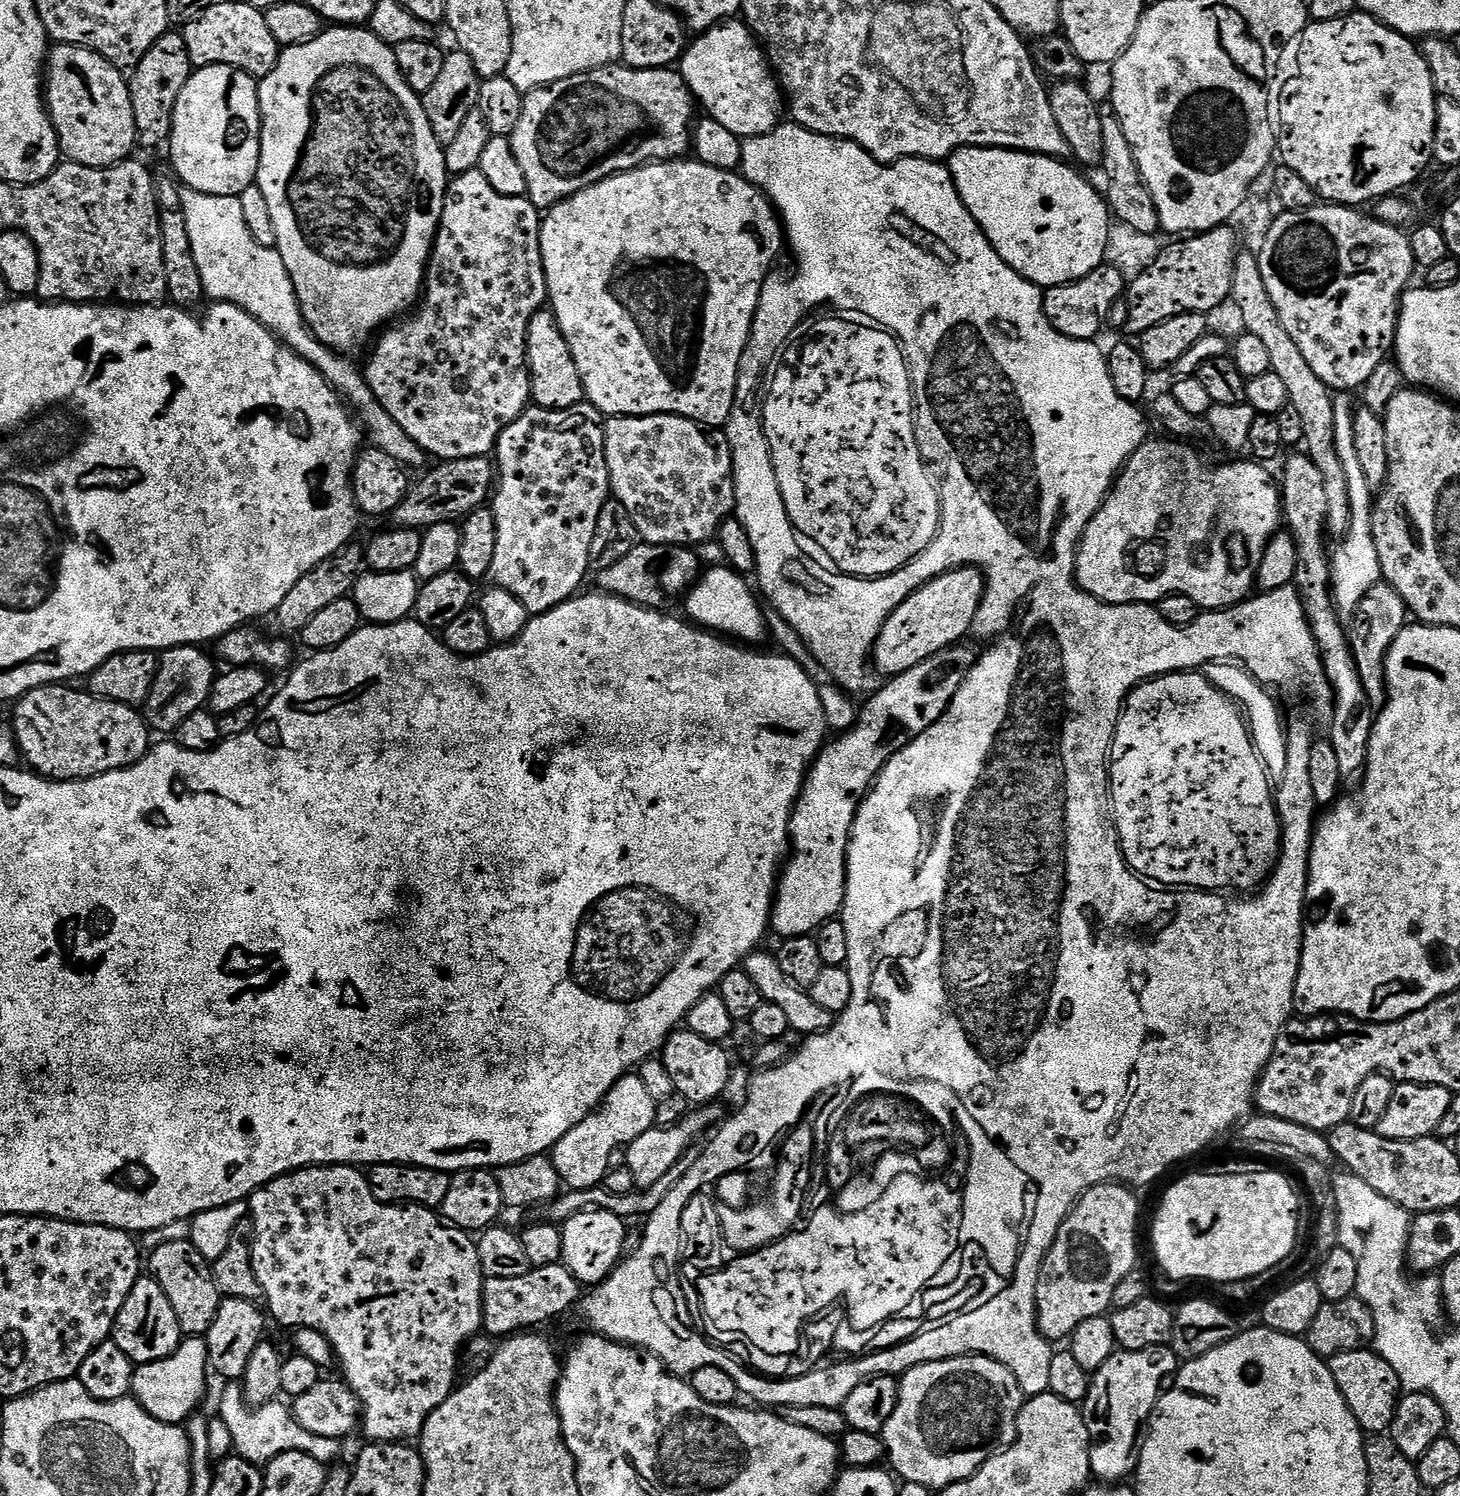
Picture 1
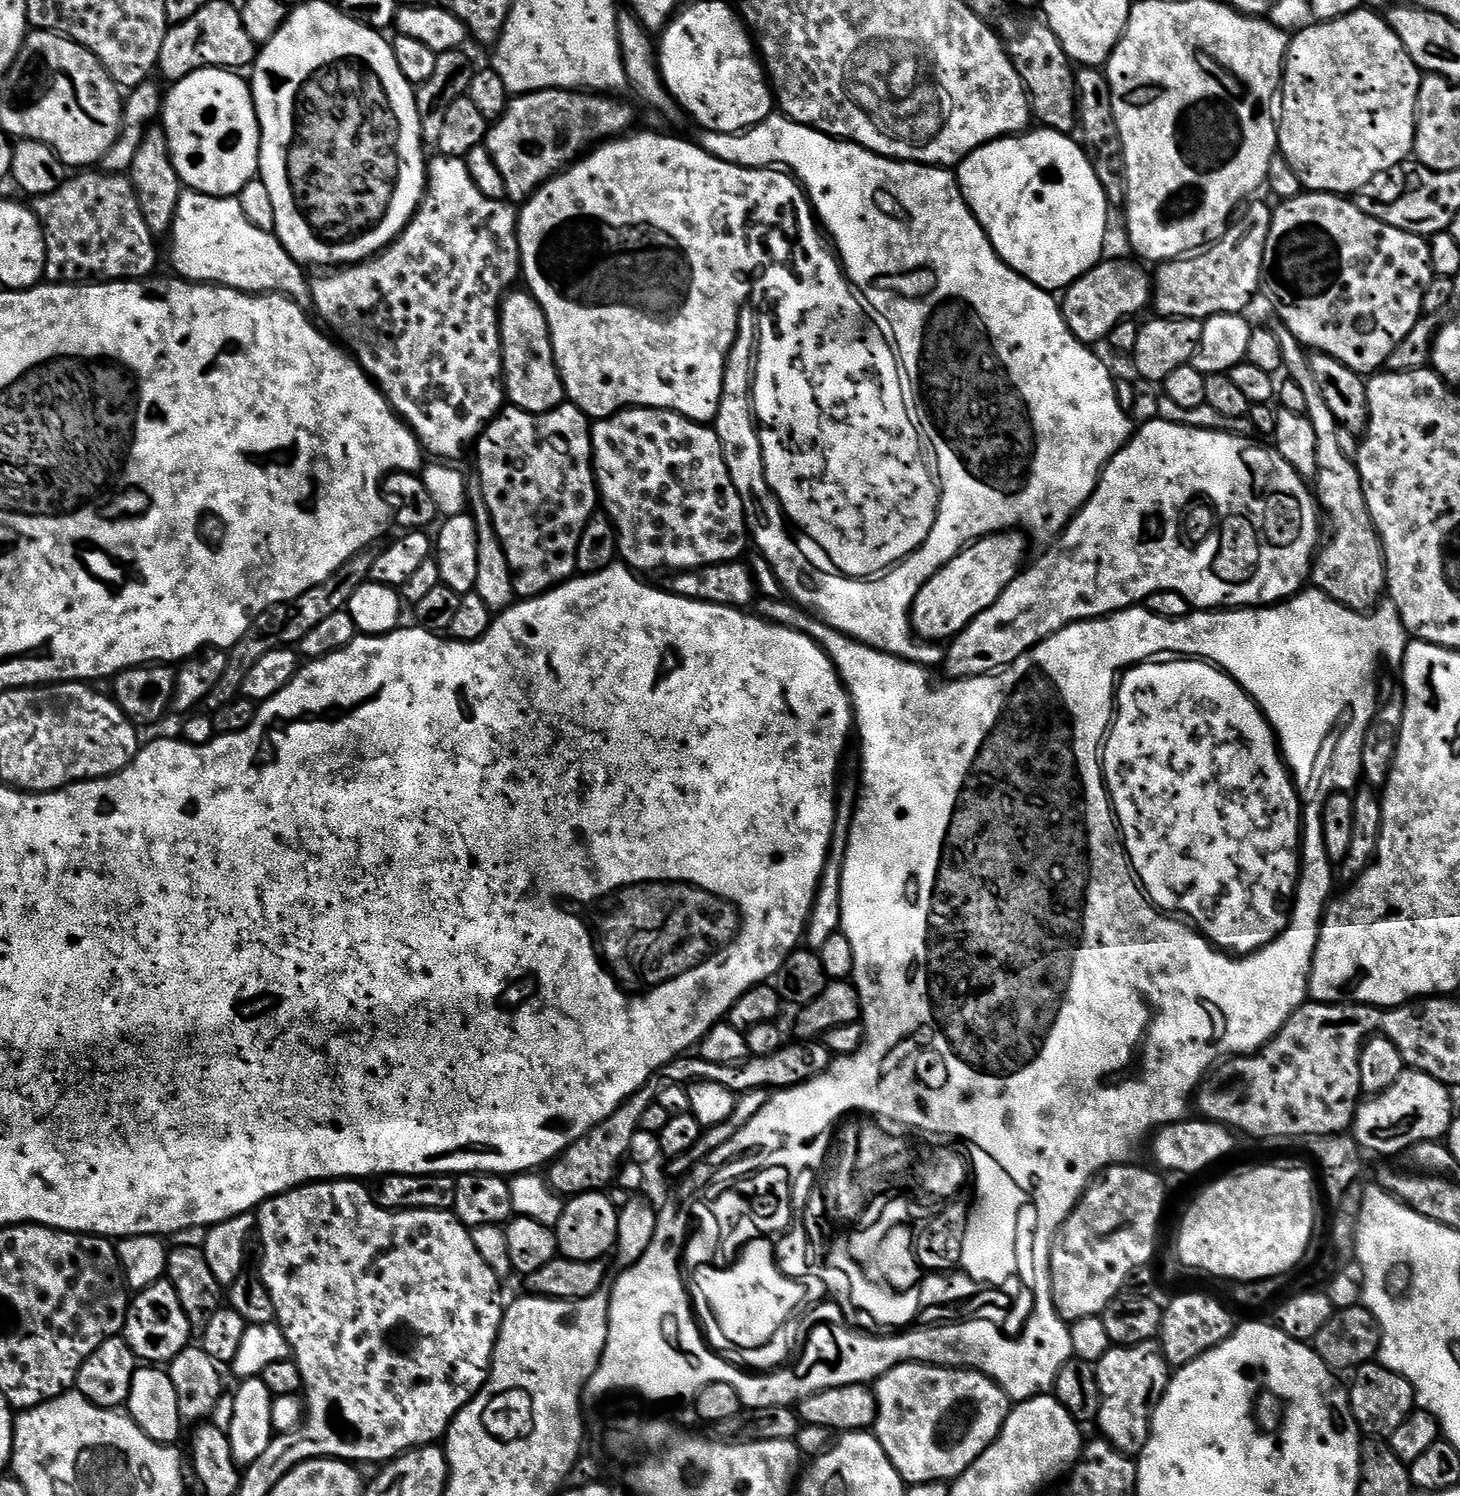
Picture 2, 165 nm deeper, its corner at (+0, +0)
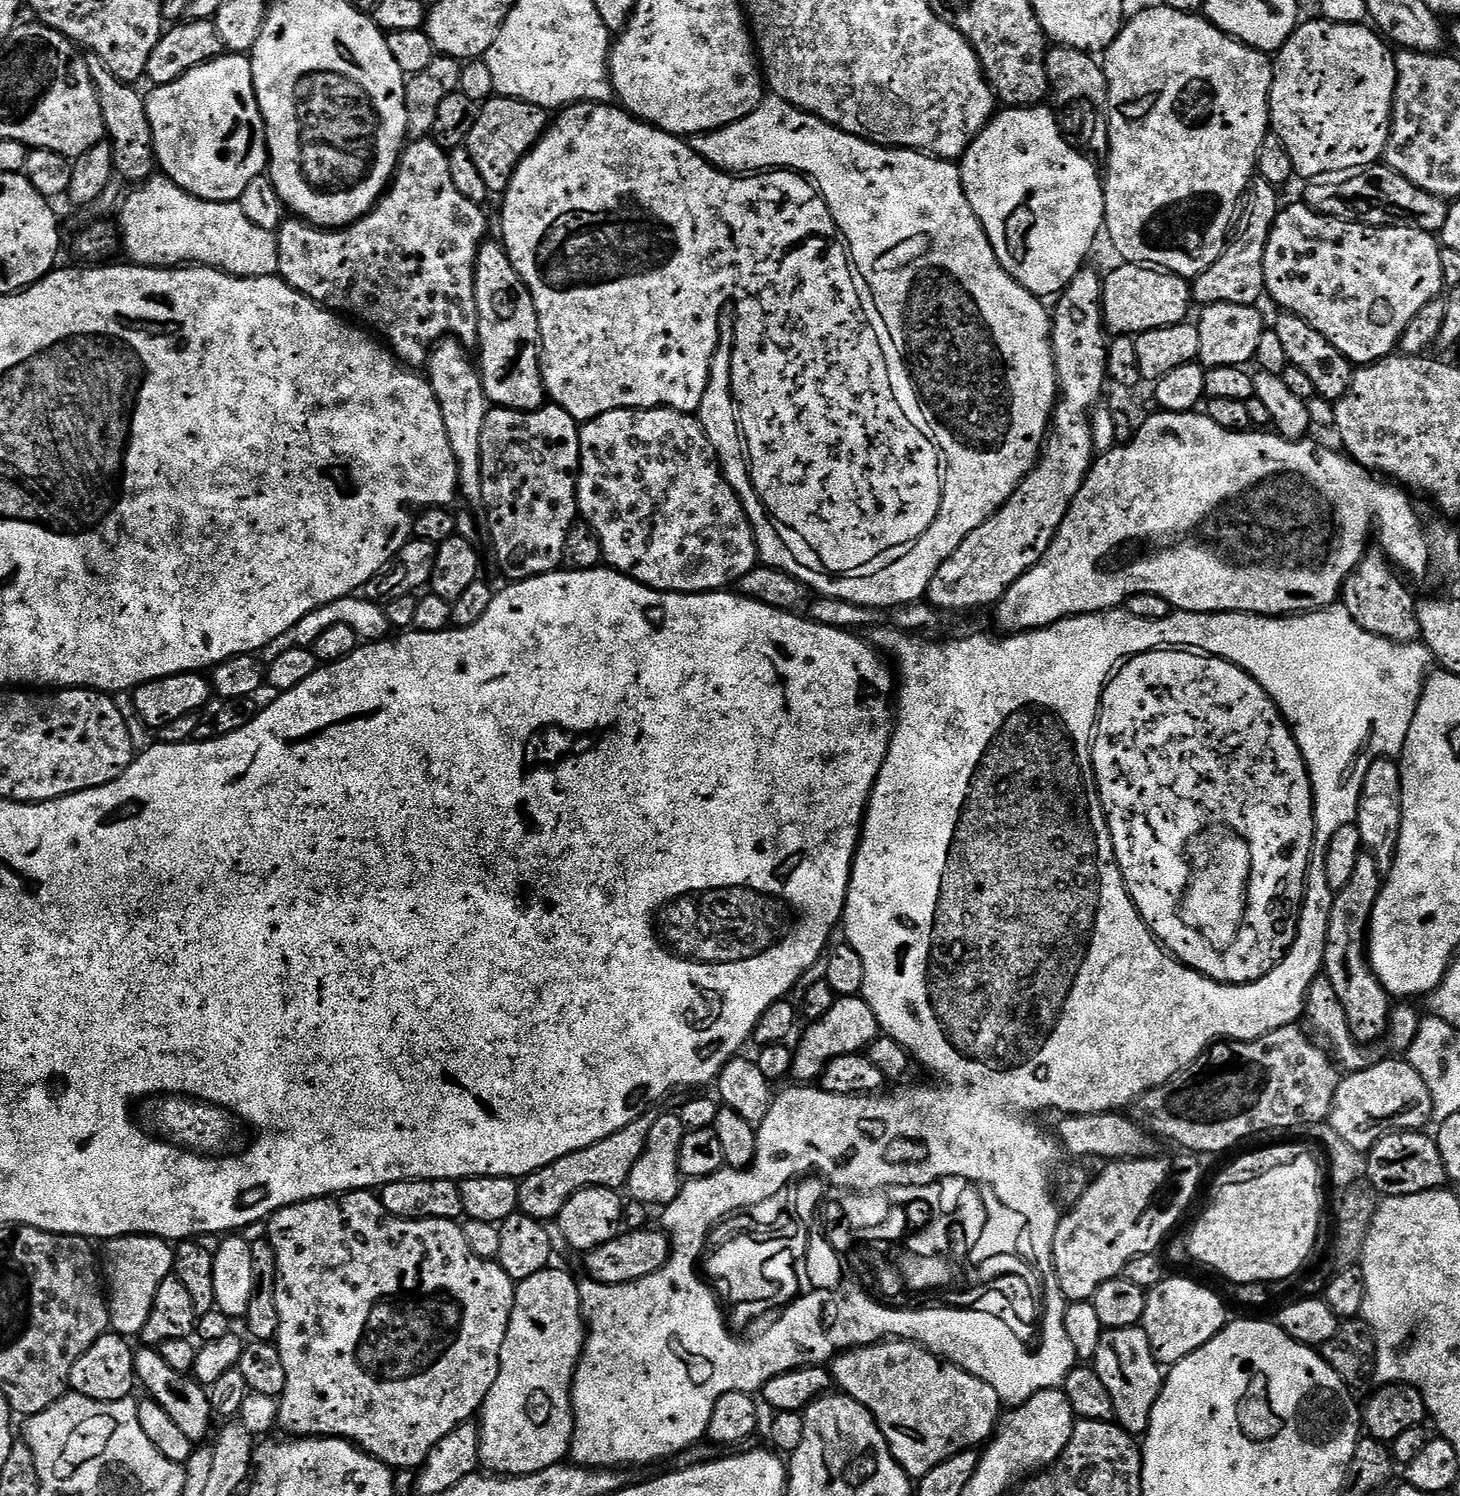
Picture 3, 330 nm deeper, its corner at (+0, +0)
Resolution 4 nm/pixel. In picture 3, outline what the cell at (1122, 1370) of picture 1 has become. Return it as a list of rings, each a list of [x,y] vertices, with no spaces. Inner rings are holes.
[[[1143,1327],[1105,1330],[1098,1342],[1094,1367],[1106,1390],[1110,1390],[1110,1399],[1116,1411],[1115,1423],[1132,1436],[1143,1437],[1150,1426],[1150,1414],[1158,1402],[1165,1381],[1162,1372],[1160,1376],[1162,1365],[1153,1354]]]

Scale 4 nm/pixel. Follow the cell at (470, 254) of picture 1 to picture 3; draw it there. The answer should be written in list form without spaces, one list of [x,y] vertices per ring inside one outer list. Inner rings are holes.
[[[431,138],[412,140],[400,156],[400,165],[396,167],[395,177],[388,185],[387,192],[361,220],[355,220],[347,228],[318,228],[315,224],[308,223],[307,220],[288,218],[285,219],[279,232],[276,233],[280,279],[285,280],[294,290],[298,290],[303,296],[310,298],[315,304],[322,305],[328,311],[343,314],[345,317],[353,316],[353,318],[348,318],[371,329],[387,345],[392,355],[401,364],[413,370],[423,369],[427,365],[428,354],[431,352],[433,344],[437,344],[439,340],[455,338],[465,346],[476,346],[480,343],[478,302],[476,301],[476,259],[478,258],[478,250],[486,242],[487,236],[484,235],[488,232],[488,216],[484,213],[485,209],[481,205],[470,202],[470,198],[465,198],[458,190],[458,186],[454,186],[454,177],[450,175],[448,157],[449,153],[436,145],[436,141]]]

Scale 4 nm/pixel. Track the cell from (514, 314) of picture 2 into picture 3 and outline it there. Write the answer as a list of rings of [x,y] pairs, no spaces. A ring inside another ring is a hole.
[[[485,242],[476,259],[476,301],[480,377],[489,405],[533,412],[546,403],[540,369],[540,323],[534,298],[524,279],[514,270],[503,243]]]

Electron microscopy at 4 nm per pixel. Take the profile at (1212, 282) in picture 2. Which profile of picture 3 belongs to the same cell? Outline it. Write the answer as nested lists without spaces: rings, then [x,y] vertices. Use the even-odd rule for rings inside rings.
[[[1257,179],[1254,184],[1254,192],[1256,188],[1256,201],[1252,204],[1252,217],[1248,220],[1248,225],[1240,232],[1240,237],[1236,241],[1233,239],[1231,243],[1225,247],[1224,253],[1218,258],[1218,262],[1214,262],[1214,266],[1210,266],[1202,275],[1195,277],[1191,281],[1192,299],[1197,305],[1207,306],[1209,304],[1250,304],[1255,305],[1256,299],[1261,295],[1265,295],[1264,287],[1264,255],[1266,254],[1266,242],[1268,235],[1272,232],[1272,223],[1276,220],[1276,215],[1280,213],[1282,201],[1279,200],[1278,190],[1270,182]]]

